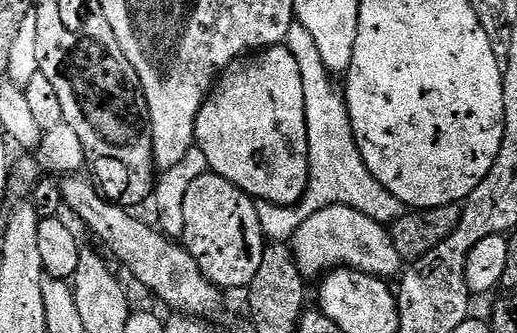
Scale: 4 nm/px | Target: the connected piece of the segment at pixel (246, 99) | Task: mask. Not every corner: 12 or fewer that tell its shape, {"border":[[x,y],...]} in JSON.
{"border":[[286,44],[227,66],[197,112],[210,173],[295,206],[301,68]]}

